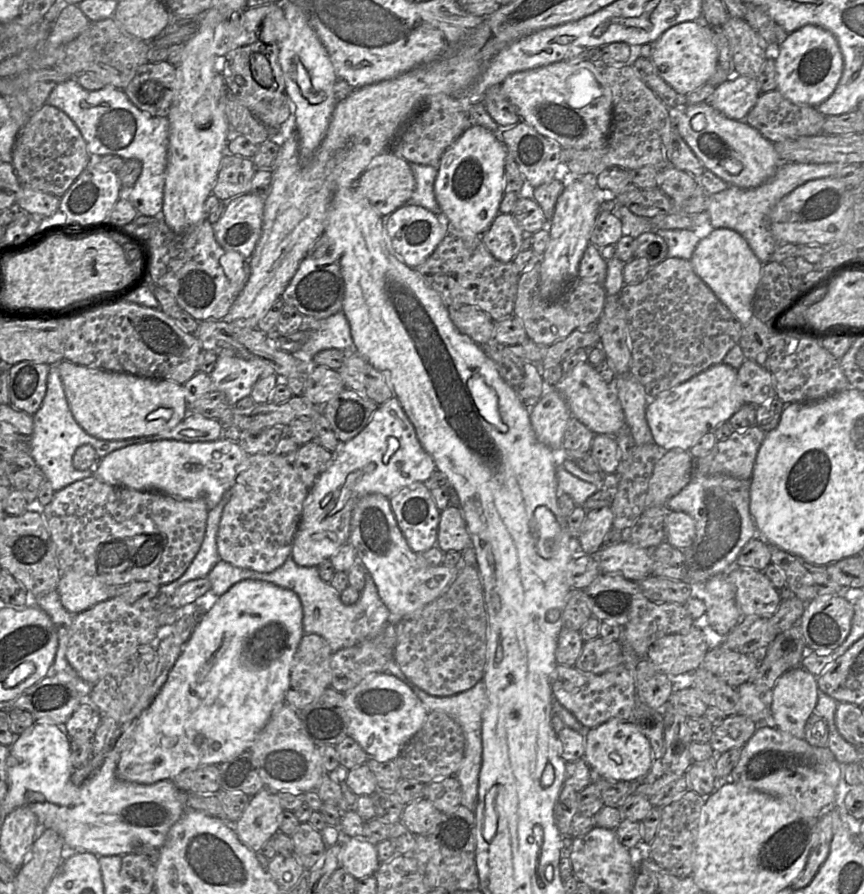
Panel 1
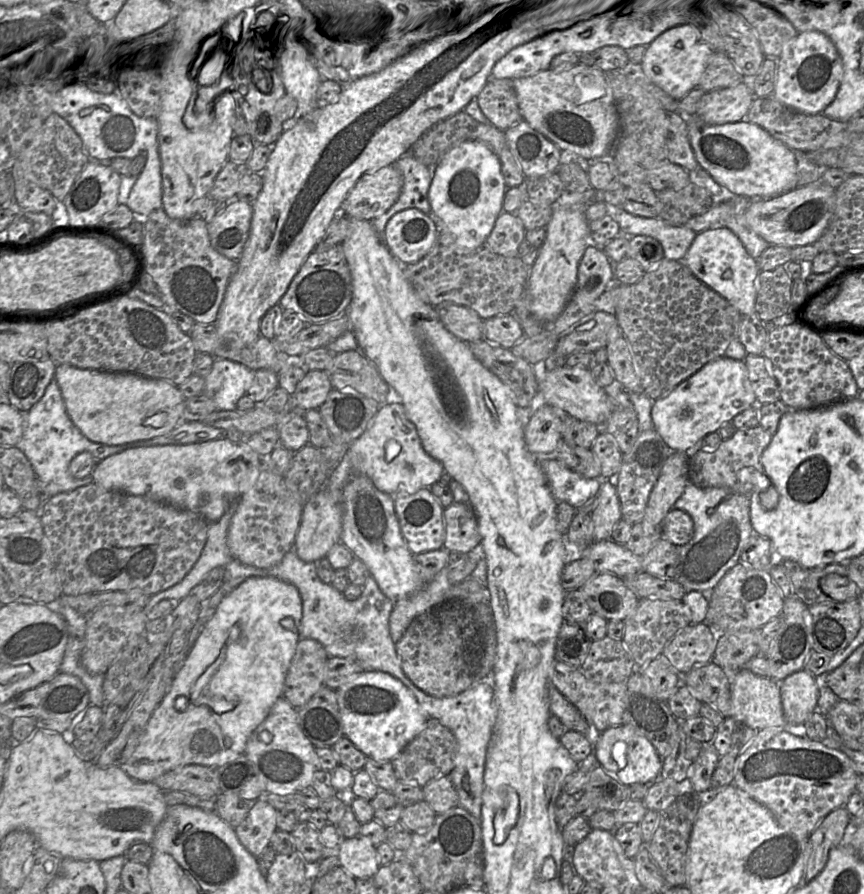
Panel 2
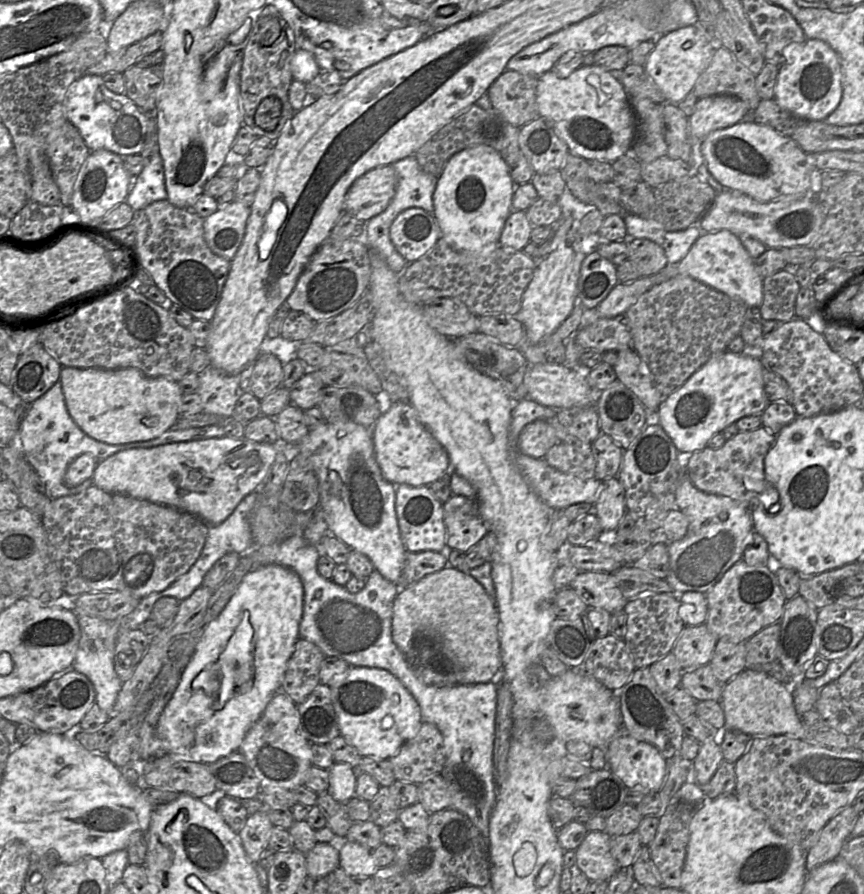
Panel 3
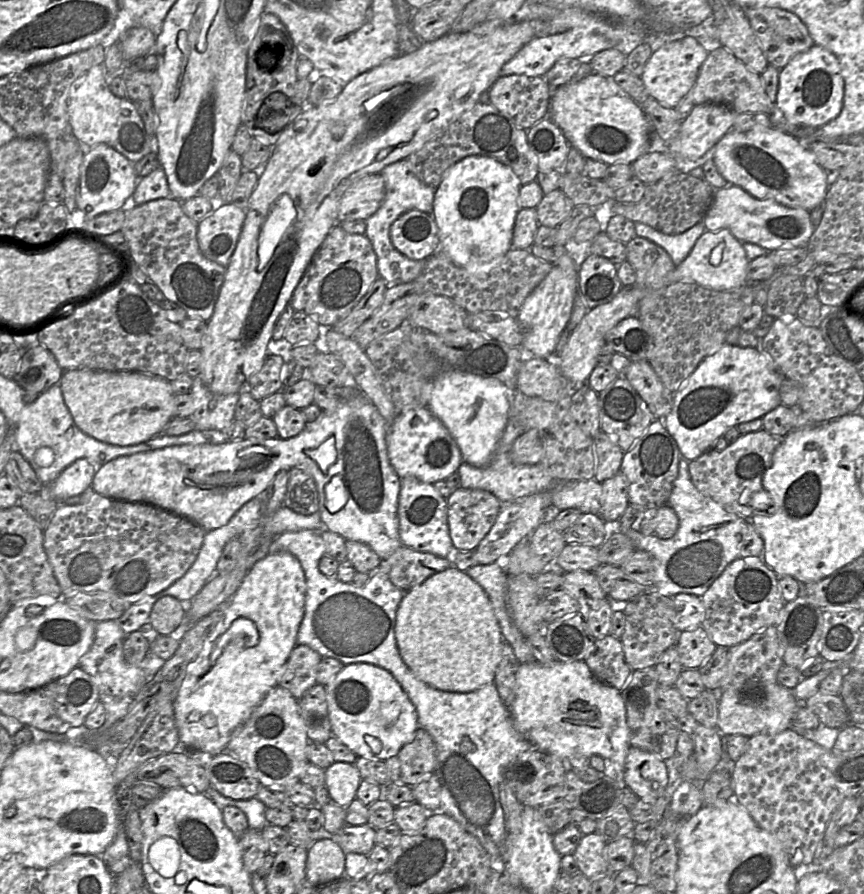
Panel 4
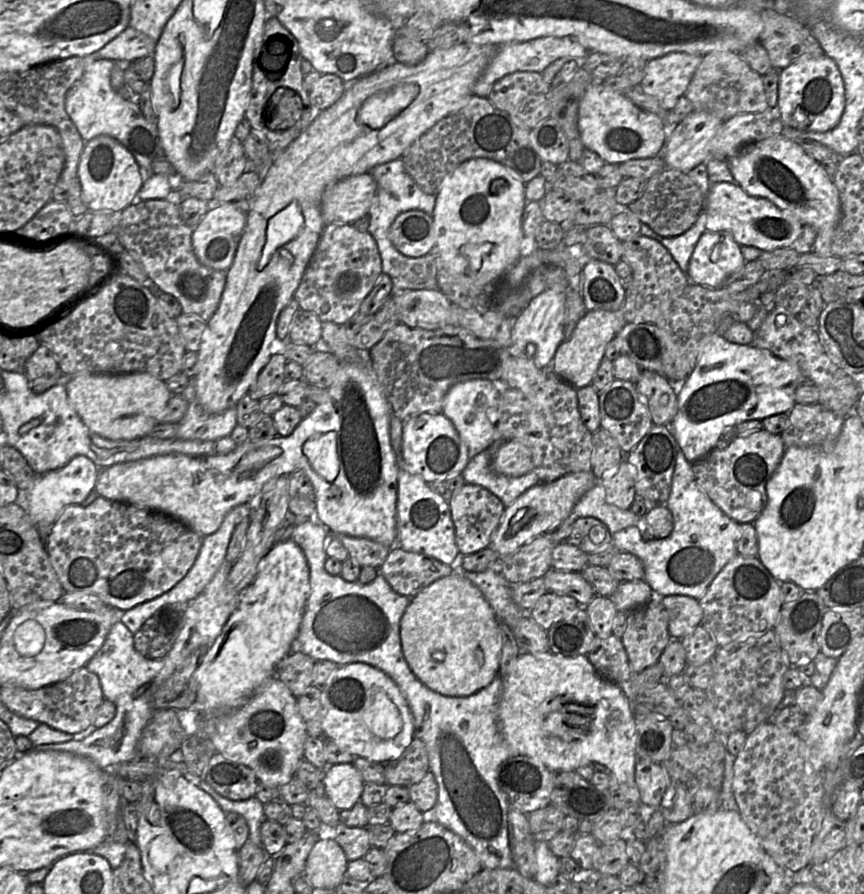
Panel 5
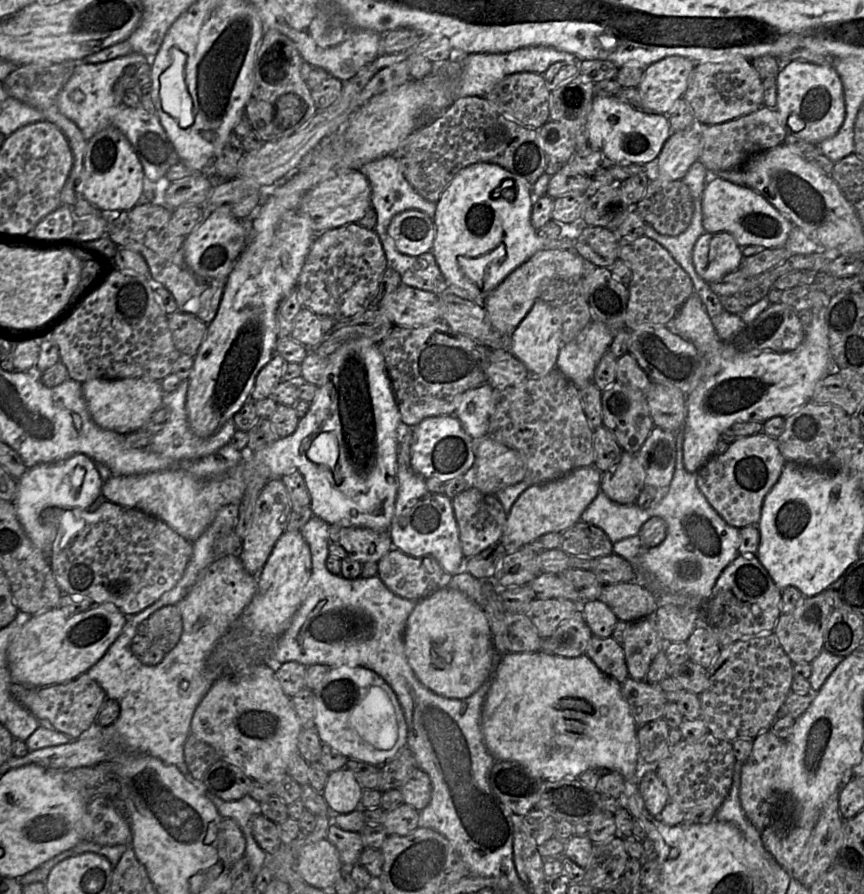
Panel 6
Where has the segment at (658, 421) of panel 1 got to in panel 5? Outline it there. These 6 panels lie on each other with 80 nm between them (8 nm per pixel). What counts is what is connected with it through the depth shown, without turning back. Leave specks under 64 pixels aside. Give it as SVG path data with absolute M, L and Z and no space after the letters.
M717 332L705 336L700 342L700 357L692 373L677 385L678 411L669 424L670 432L676 439L685 458L695 463L715 449L717 441L727 428L749 420L763 420L769 416L788 413L796 404L795 391L805 381L799 366L783 360L767 349L727 341Z

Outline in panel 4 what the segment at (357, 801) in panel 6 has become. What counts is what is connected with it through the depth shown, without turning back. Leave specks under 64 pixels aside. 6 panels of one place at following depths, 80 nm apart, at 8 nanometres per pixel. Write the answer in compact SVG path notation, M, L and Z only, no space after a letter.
M334 762L325 770L325 786L336 804L347 807L356 798L362 777L353 763Z

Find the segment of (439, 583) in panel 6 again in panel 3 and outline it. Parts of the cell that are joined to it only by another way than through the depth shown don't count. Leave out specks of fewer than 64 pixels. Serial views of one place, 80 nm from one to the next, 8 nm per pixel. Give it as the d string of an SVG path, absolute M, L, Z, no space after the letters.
M447 545L442 552L423 551L406 554L405 565L397 584L400 588L406 588L424 577L442 570L449 564L448 554L451 548Z

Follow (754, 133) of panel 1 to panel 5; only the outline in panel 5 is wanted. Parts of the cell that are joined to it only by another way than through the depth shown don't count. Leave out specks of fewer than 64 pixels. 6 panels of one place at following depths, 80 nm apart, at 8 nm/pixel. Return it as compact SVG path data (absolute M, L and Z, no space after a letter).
M782 135L774 136L741 149L736 155L729 158L727 163L736 182L748 195L769 200L778 208L792 213L804 225L814 227L817 232L834 229L838 224L841 218L838 189L821 164L808 155L799 144Z

